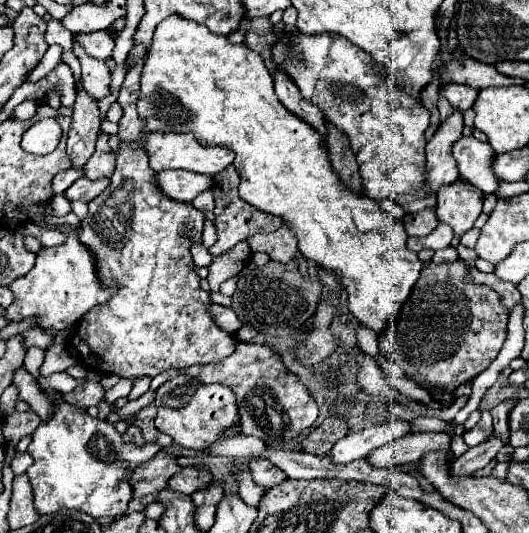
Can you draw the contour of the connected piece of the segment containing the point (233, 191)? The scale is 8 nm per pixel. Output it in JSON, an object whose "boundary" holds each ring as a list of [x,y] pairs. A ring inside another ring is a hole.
{"boundary":[[[233,165],[213,177],[215,217],[217,217],[217,243],[209,249],[213,255],[227,253],[233,245],[237,245],[239,241],[245,241],[247,237],[251,237],[255,233],[271,233],[271,231],[277,231],[281,227],[281,219],[279,217],[267,215],[267,213],[255,209],[253,205],[249,205],[247,201],[243,201],[239,197],[239,193],[237,193],[237,187],[239,187],[239,173],[235,171]]]}

